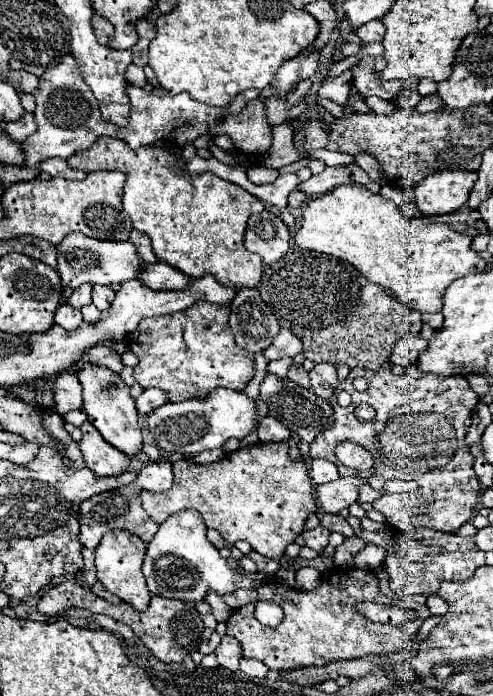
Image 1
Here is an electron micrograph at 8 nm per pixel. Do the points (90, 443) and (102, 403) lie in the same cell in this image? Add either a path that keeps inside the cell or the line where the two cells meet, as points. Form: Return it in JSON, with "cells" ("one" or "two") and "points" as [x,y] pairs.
{"cells":"two","points":[[88,421],[95,426],[99,434],[111,446],[131,457]]}

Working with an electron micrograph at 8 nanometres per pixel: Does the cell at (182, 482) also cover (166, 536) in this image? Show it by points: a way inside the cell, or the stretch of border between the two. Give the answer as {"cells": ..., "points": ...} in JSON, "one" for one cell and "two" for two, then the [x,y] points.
{"cells":"two","points":[[159,525],[177,512],[196,510],[201,515],[203,524],[208,529]]}

